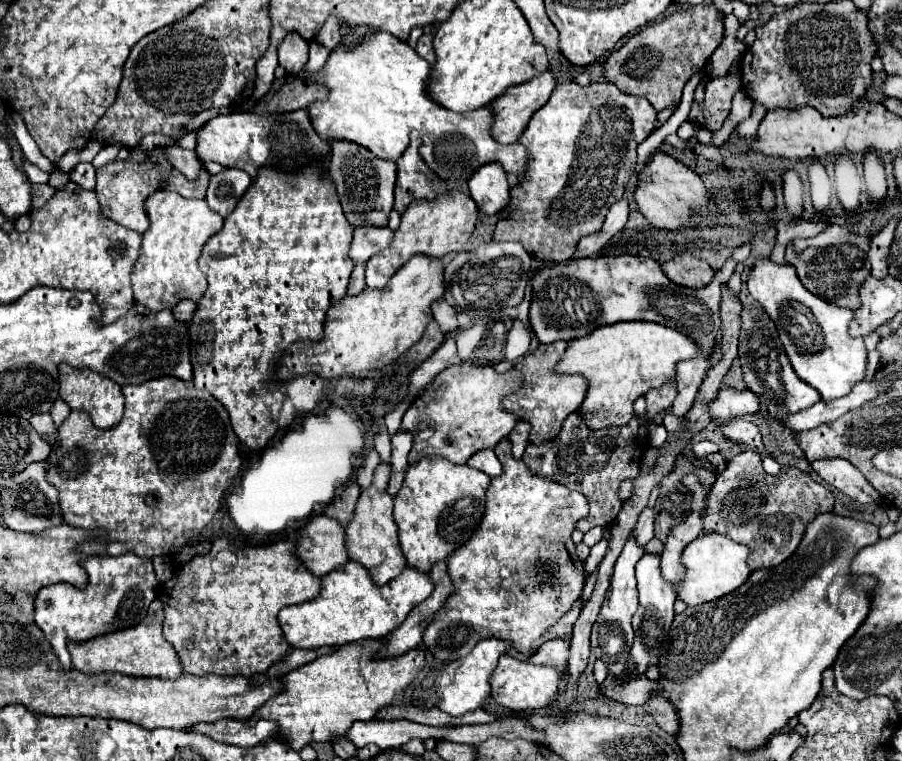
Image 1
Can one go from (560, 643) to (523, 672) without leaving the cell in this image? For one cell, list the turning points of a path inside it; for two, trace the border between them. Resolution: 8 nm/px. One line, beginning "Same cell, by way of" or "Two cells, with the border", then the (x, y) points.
Two cells, with the border (527, 661), (530, 664), (540, 666), (553, 666), (558, 671), (559, 674), (559, 693)

